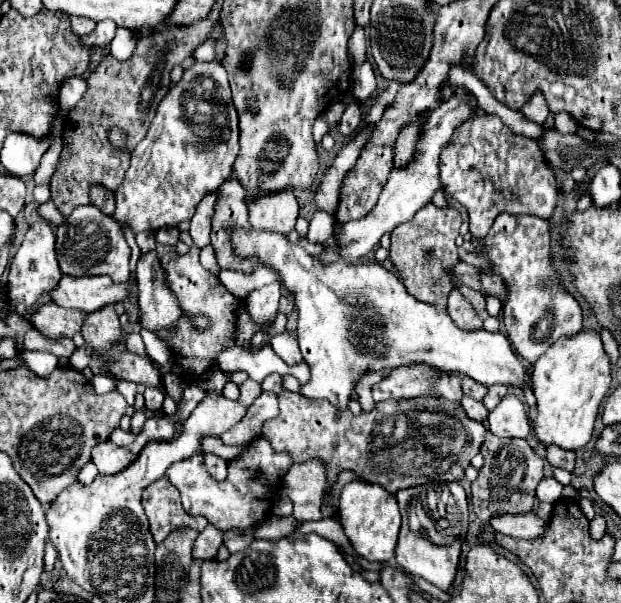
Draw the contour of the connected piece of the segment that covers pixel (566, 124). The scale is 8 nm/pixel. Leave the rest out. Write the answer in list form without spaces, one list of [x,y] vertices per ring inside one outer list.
[[[558,112],[558,114],[554,116],[554,128],[560,130],[560,134],[576,134],[578,124],[576,124],[576,120],[574,120],[570,114]]]

